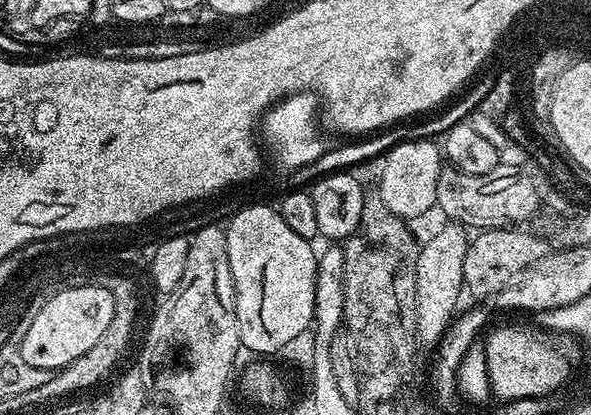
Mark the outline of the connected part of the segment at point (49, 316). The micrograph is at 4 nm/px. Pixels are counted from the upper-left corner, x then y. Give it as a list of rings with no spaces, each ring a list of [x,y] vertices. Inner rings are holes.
[[[71,287],[69,294],[53,298],[53,302],[49,302],[49,306],[45,306],[36,321],[31,323],[21,345],[21,354],[26,363],[35,368],[61,371],[76,358],[83,357],[91,348],[95,348],[99,336],[107,332],[107,324],[111,324],[114,312],[115,300],[107,288]]]

